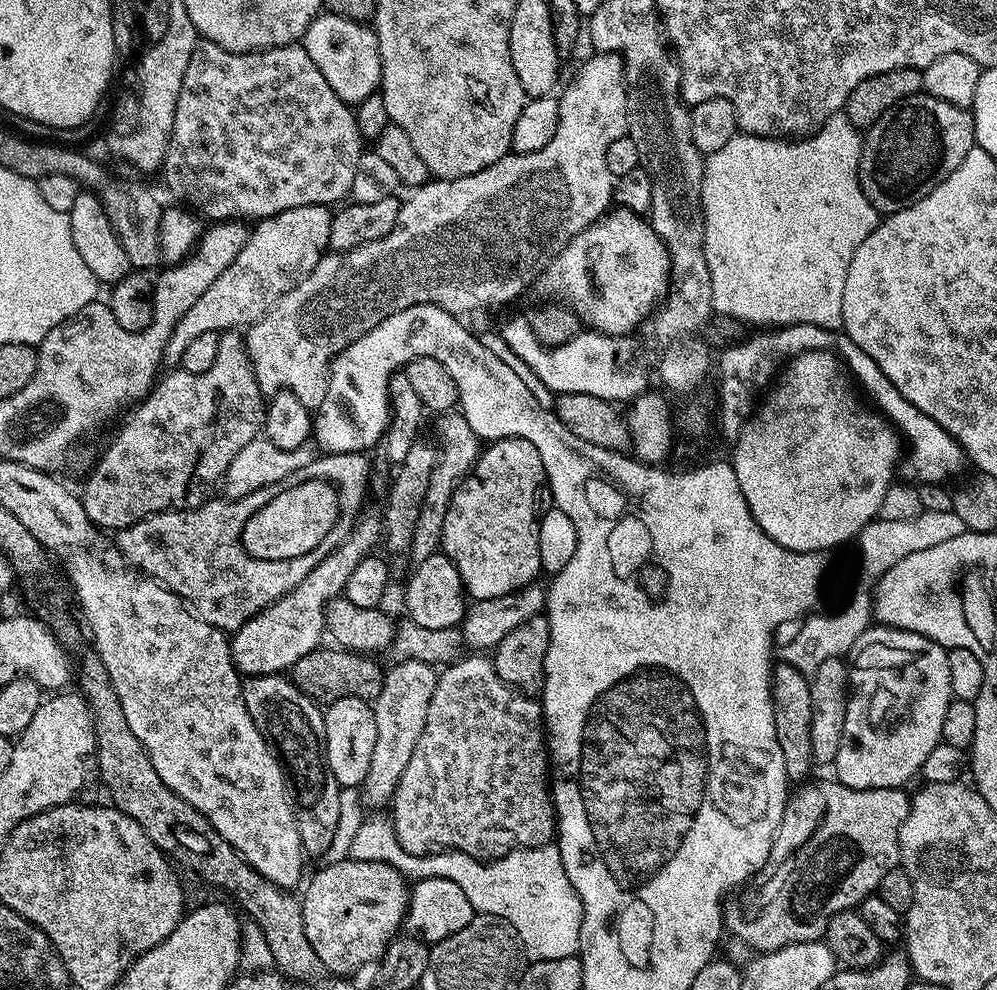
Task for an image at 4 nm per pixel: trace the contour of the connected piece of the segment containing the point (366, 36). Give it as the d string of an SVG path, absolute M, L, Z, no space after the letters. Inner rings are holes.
M324 10L310 22L302 43L314 66L322 70L322 78L330 82L330 90L344 104L358 106L366 98L377 95L382 62L375 27Z

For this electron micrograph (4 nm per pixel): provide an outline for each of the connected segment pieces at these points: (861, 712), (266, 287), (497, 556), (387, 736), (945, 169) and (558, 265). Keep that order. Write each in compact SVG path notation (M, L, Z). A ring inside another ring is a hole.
M887 626L875 627L869 632L868 629L861 631L846 657L850 695L834 769L835 779L854 790L904 788L907 780L919 773L930 750L942 743L942 722L954 699L950 690L949 649L917 632Z
M323 204L298 206L294 210L267 216L249 231L246 246L238 250L238 258L218 274L212 285L182 314L178 326L172 328L166 342L164 360L179 365L187 344L198 334L244 330L257 324L329 251L330 222L333 213Z
M526 438L493 440L481 451L471 472L460 481L446 510L440 548L458 570L465 593L473 601L502 598L519 592L541 575L538 558L538 526L549 499L548 479L538 450Z
M414 660L392 664L385 671L382 690L372 704L376 727L374 755L370 757L370 770L362 785L364 800L372 810L383 809L380 807L383 804L385 807L396 792L402 770L406 770L406 762L410 762L414 746L418 746L418 738L422 738L426 710L430 710L430 698L434 698L437 679L438 672L433 665Z
M927 94L907 96L899 102L878 122L874 122L872 128L867 129L860 145L860 185L862 194L881 214L891 214L926 198L934 186L938 186L962 163L962 158L970 154L970 150L976 147L976 135L974 134L974 122L971 111L967 108L959 108L950 102L942 102L938 98Z
M612 210L599 222L578 233L549 262L534 288L535 291L545 292L549 301L571 308L589 329L605 332L608 336L627 336L635 333L635 328L657 311L658 305L668 294L669 283L668 251L651 223L635 212Z

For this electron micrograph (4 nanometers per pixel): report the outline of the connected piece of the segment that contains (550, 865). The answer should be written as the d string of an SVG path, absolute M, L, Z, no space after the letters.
M372 814L356 828L347 855L362 862L386 862L413 881L446 878L456 883L470 898L473 913L497 915L514 926L522 952L529 961L574 956L580 950L582 902L566 878L559 847L549 842L540 848L518 848L497 860L476 860L470 854L451 850L415 856L398 842L391 819Z

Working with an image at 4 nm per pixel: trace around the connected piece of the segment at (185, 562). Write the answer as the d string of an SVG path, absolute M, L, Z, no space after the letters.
M355 452L317 455L309 464L302 466L302 470L294 470L294 474L282 478L282 482L254 490L254 494L227 502L209 499L199 508L156 512L153 516L142 518L129 528L119 529L114 543L131 567L160 581L210 626L231 634L243 628L251 616L294 590L294 586L298 586L298 582L302 582L302 578L306 578L306 574L310 574L310 570L314 570L314 566L318 566L318 562L322 562L322 558L326 558L326 554L333 552L348 536L342 534L338 542L330 538L324 546L316 548L316 554L300 560L264 560L254 552L248 552L246 546L240 548L240 528L244 522L250 520L264 502L272 502L274 494L282 488L288 488L316 472L332 472L328 480L328 484L332 484L330 490L342 486L340 480L354 480L354 488L366 488L364 475L368 472L368 464L364 459L363 455Z

